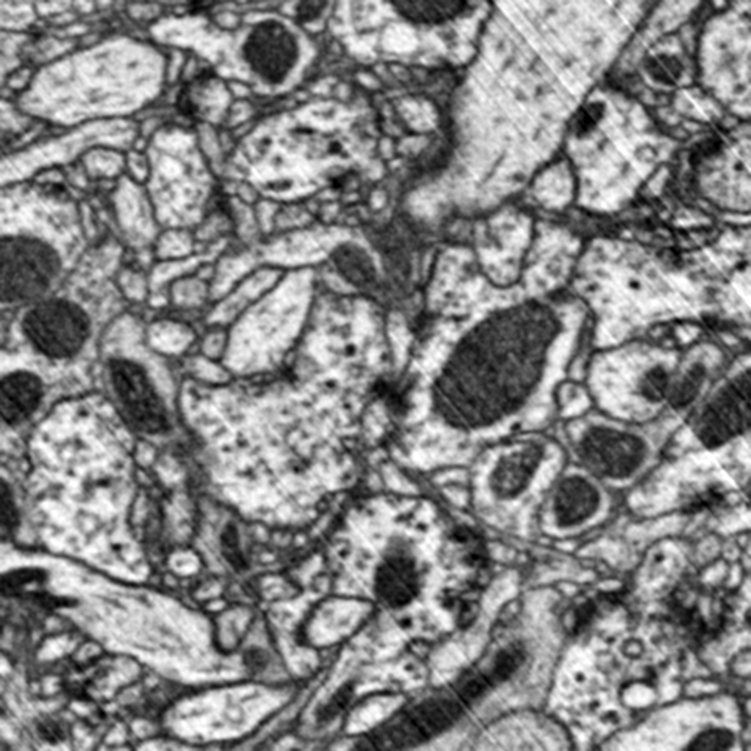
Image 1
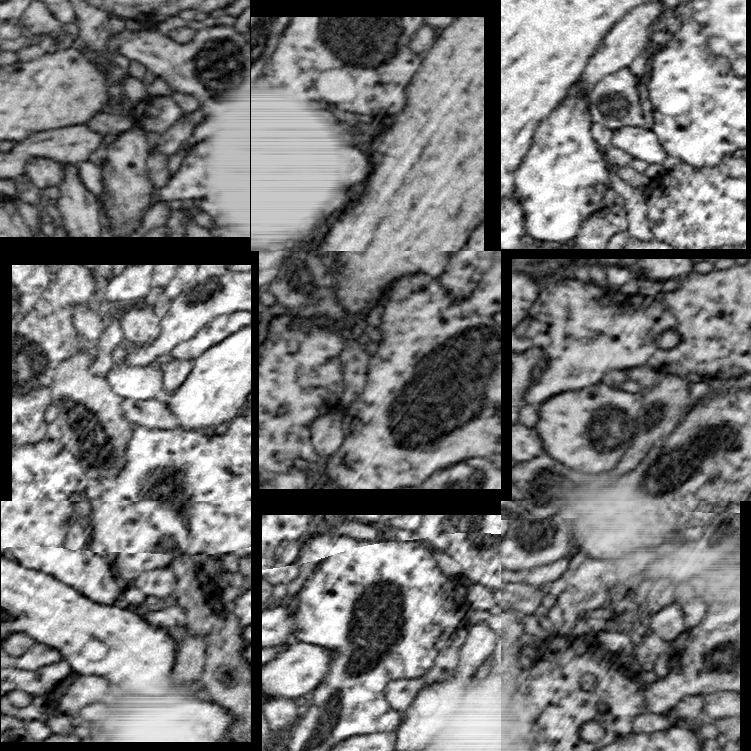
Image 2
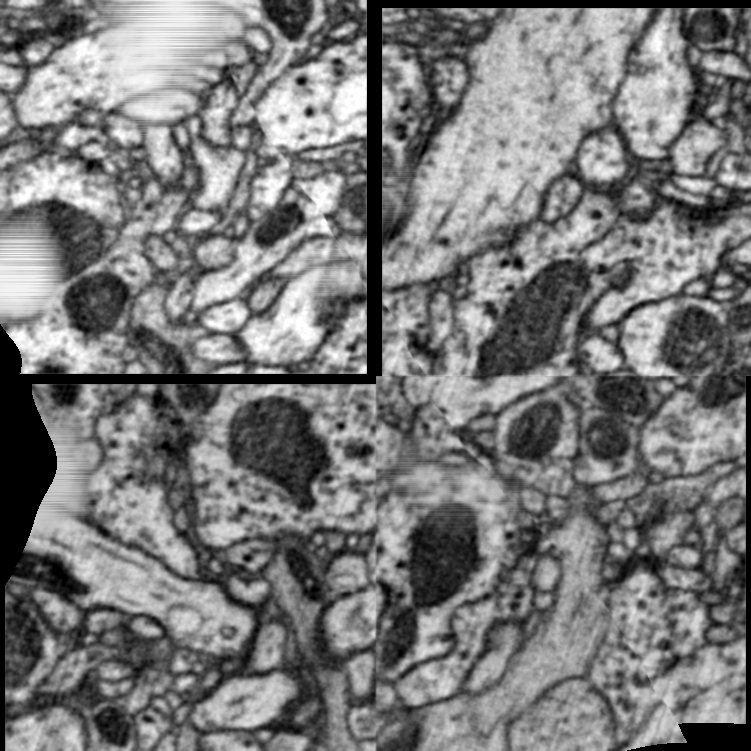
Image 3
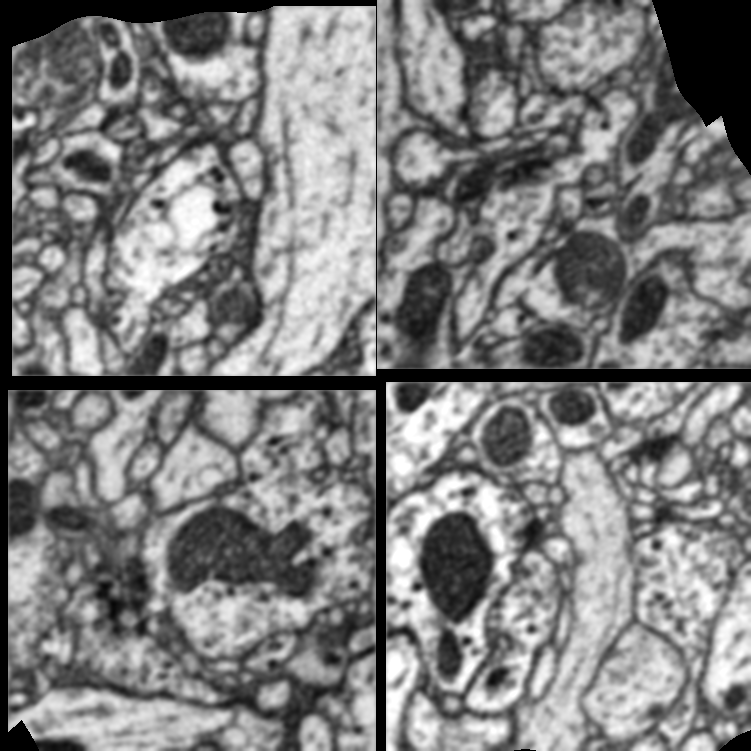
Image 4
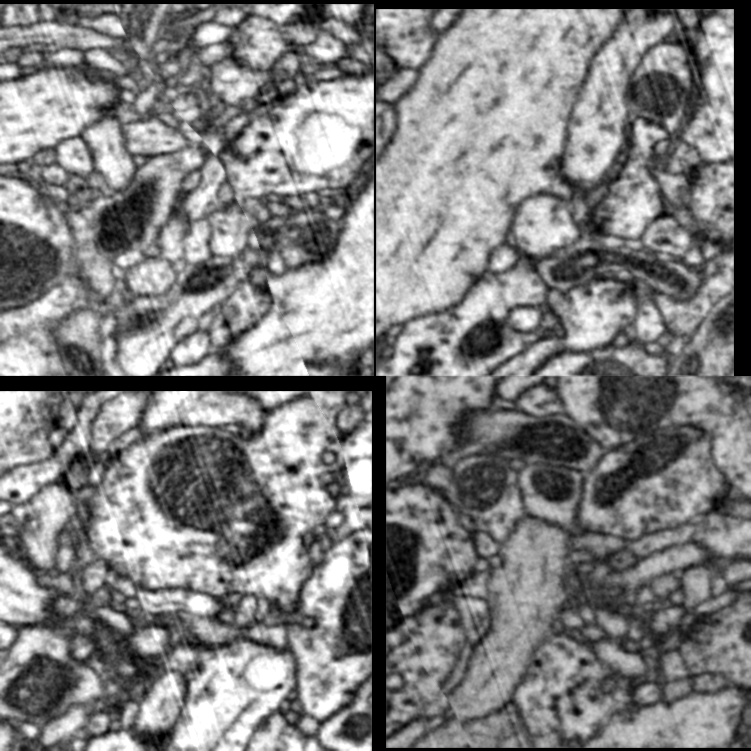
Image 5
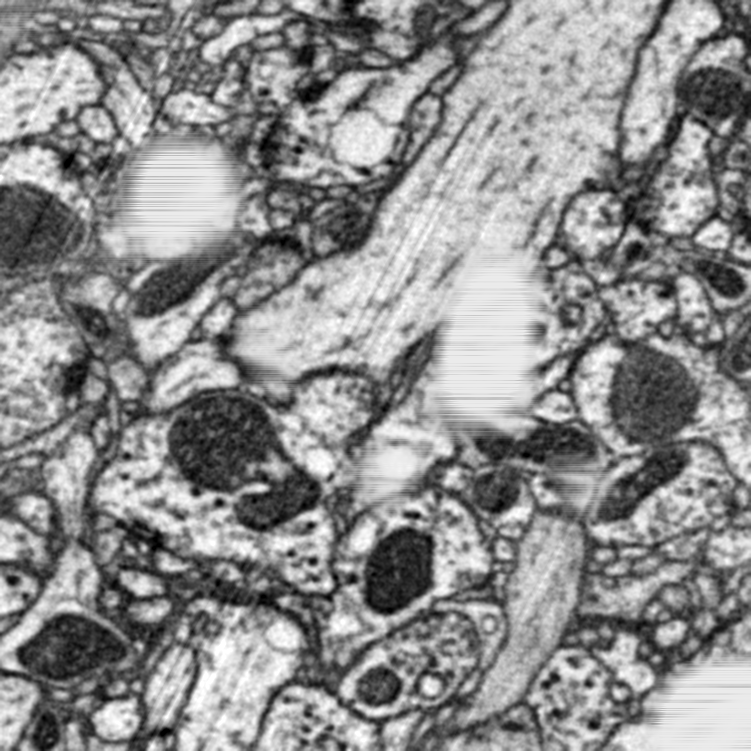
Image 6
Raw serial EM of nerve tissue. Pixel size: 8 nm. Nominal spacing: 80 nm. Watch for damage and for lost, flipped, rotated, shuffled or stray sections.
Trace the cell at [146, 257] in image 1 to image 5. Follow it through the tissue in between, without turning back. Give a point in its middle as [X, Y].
[107, 138]

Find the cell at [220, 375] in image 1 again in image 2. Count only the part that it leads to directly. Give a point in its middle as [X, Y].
[153, 413]

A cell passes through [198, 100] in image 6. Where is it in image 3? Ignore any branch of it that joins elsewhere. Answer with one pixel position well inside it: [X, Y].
[173, 106]

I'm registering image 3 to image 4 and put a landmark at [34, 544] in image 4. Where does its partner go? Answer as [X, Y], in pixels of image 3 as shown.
[97, 342]

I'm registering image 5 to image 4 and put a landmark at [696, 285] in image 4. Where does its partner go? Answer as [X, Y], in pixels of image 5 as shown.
[725, 457]

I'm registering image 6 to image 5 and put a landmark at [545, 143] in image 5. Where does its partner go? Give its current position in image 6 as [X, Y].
[596, 139]

